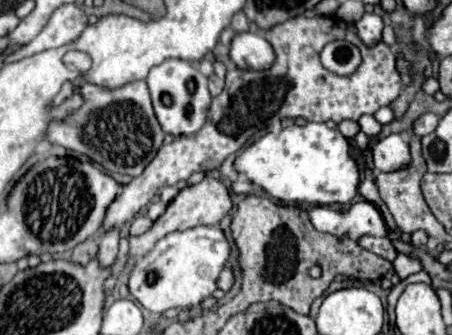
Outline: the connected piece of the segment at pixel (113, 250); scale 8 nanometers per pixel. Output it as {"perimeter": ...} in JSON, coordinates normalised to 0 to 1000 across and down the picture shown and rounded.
{"perimeter":[[[248,684],[248,690],[235,690],[226,707],[221,707],[221,749],[217,749],[217,785],[221,797],[243,797],[257,773],[257,755],[261,755],[261,684]]]}

